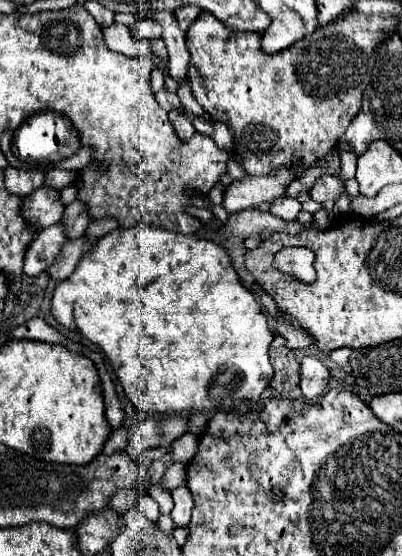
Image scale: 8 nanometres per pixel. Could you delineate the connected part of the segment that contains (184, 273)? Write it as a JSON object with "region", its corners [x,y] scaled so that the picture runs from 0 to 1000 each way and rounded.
{"region":[[[336,403],[326,410],[286,410],[271,421],[261,421],[256,428],[246,428],[241,442],[231,442],[231,450],[211,453],[197,478],[187,482],[187,489],[142,511],[132,536],[127,536],[127,565],[132,572],[167,594],[192,594],[201,597],[221,615],[241,619],[271,644],[316,716],[336,727],[336,734],[366,741],[366,745],[430,745],[430,741],[470,741],[470,737],[560,737],[585,730],[585,723],[595,719],[619,719],[619,723],[639,723],[644,712],[659,705],[659,698],[669,694],[674,673],[679,673],[679,658],[669,651],[669,619],[679,612],[679,597],[669,594],[664,583],[664,568],[649,554],[649,543],[639,540],[639,532],[629,525],[619,525],[590,489],[575,478],[575,464],[565,457],[565,450],[525,432],[495,428],[485,421],[460,424],[460,421],[435,421],[420,414],[405,414],[396,406],[376,406],[376,403]]]}

